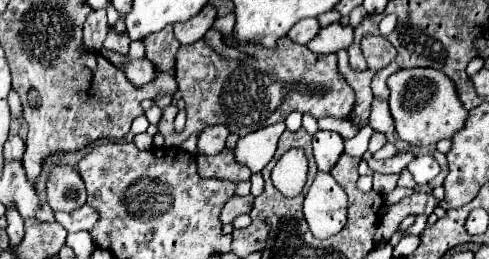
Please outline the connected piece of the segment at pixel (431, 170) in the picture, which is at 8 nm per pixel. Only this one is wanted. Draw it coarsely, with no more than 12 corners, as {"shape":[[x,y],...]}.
{"shape":[[418,155],[406,169],[418,185],[440,173],[432,155]]}

